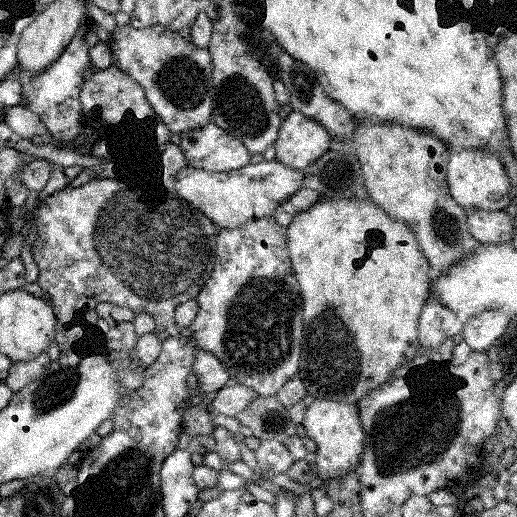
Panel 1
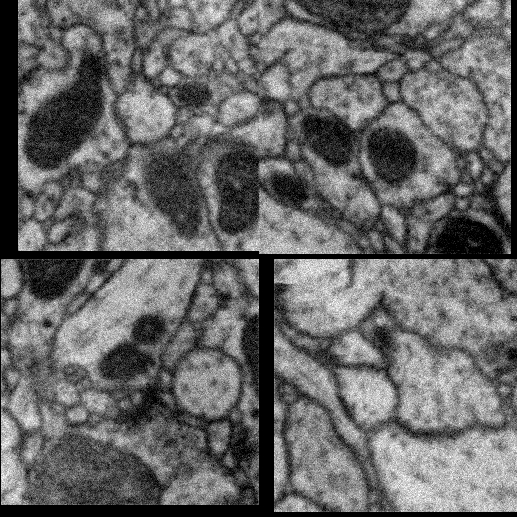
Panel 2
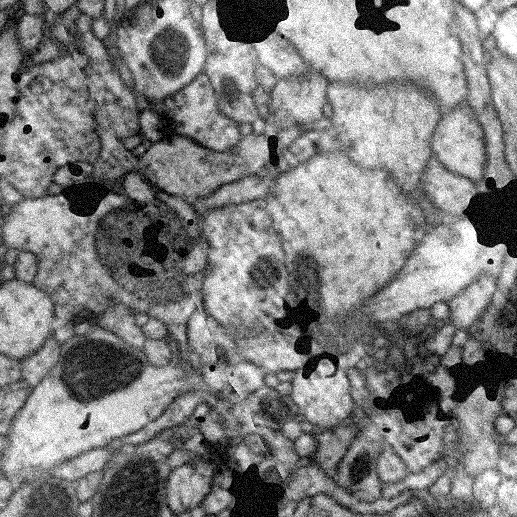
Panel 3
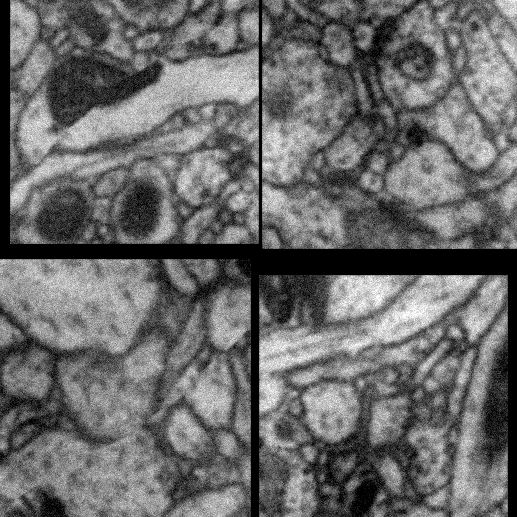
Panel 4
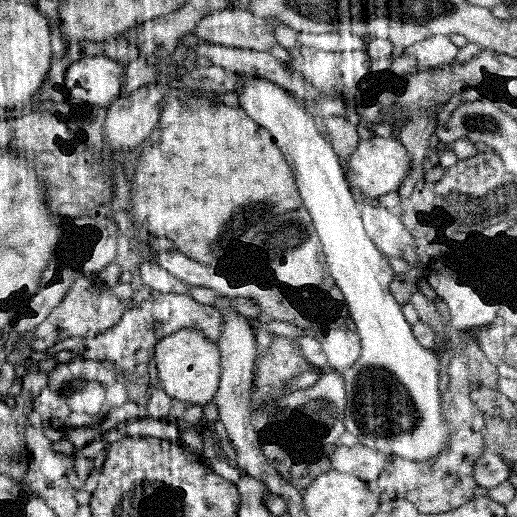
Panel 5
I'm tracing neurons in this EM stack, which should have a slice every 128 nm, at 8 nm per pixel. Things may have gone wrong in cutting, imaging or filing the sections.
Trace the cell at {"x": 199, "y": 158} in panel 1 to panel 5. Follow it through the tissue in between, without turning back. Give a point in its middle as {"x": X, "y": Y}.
{"x": 130, "y": 343}

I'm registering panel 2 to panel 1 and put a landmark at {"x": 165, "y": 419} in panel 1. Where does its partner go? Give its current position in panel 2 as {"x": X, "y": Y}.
{"x": 31, "y": 323}

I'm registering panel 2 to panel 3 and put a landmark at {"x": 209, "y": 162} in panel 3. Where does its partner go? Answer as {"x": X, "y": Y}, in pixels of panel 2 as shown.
{"x": 330, "y": 65}

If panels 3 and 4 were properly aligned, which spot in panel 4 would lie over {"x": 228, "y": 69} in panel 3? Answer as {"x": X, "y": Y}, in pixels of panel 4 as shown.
{"x": 486, "y": 85}

